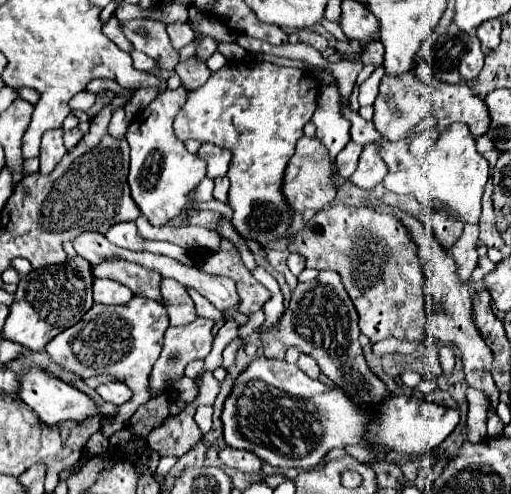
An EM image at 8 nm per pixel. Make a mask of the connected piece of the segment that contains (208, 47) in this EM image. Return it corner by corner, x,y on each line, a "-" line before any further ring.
201,38
197,42
197,48
195,48
195,58
201,60
201,62
205,62
215,50
217,50
217,42
213,38

